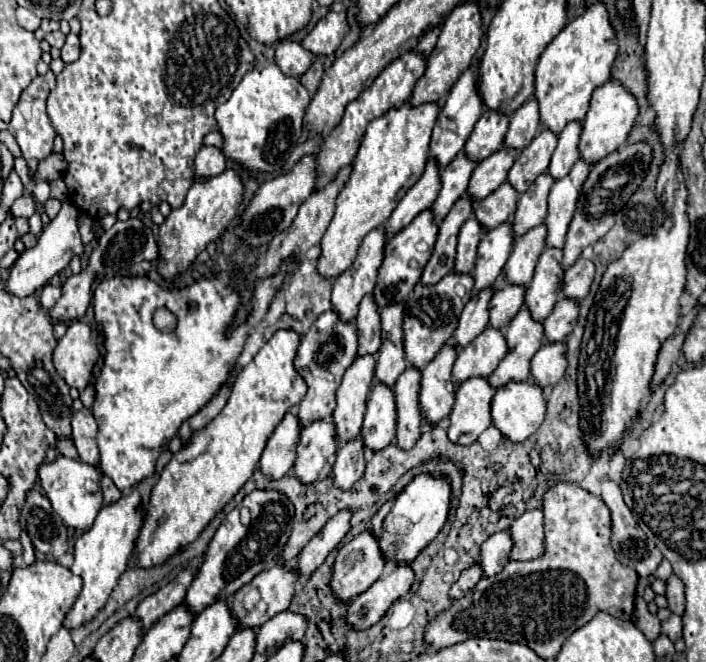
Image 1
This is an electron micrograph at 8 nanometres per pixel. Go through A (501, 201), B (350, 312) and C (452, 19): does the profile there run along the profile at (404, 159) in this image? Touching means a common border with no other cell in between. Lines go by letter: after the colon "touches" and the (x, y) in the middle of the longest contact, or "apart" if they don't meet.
A: apart
B: touches (357, 251)
C: touches (423, 103)

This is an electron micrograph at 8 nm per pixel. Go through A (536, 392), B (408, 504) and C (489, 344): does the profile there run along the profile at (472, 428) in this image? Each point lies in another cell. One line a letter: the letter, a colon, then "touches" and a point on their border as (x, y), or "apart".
A: touches (490, 406)
B: apart
C: touches (471, 377)

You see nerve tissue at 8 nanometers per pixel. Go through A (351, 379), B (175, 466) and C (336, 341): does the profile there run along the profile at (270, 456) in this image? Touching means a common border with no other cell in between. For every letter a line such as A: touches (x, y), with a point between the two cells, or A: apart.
A: apart
B: touches (270, 435)
C: touches (298, 418)

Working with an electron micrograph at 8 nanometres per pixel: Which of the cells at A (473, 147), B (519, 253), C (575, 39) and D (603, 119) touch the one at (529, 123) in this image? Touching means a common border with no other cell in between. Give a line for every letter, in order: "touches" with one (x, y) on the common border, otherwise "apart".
A: touches (507, 129)
B: apart
C: touches (538, 110)
D: apart

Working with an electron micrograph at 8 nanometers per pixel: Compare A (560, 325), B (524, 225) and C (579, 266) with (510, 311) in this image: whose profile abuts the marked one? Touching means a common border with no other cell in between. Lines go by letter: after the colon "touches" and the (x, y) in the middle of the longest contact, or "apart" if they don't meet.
A: apart
B: apart
C: apart

